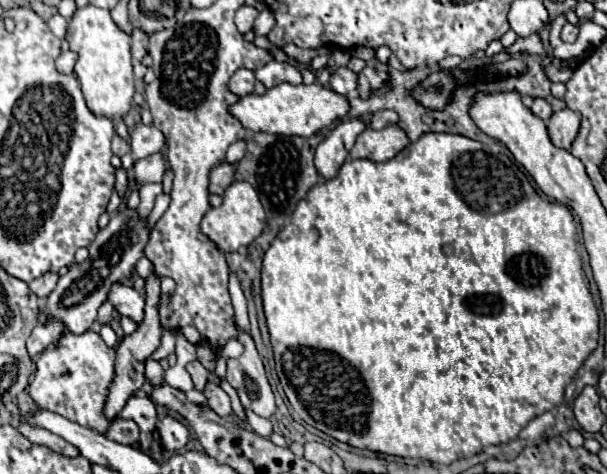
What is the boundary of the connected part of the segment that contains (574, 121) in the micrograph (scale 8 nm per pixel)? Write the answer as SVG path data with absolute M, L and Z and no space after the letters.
M564 108L560 112L554 112L552 118L548 120L548 134L554 146L562 150L570 150L574 138L578 136L580 130L580 114Z

